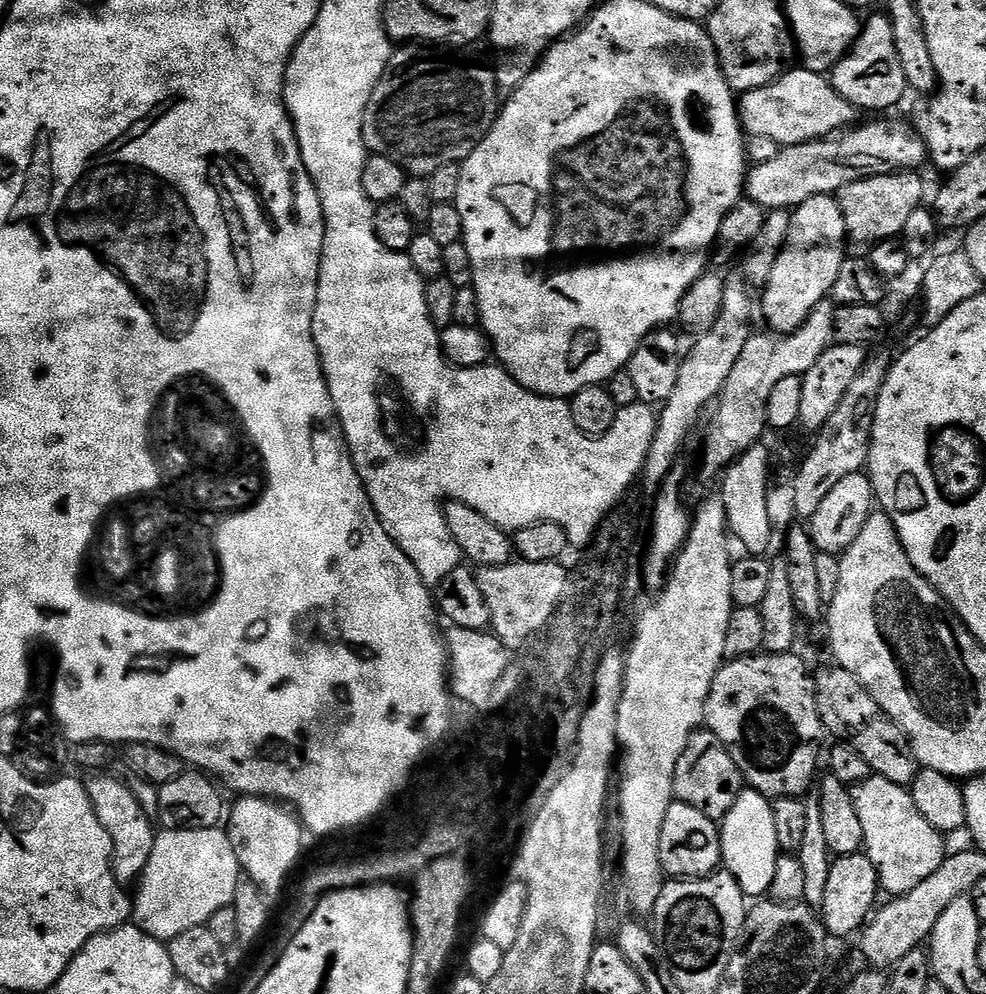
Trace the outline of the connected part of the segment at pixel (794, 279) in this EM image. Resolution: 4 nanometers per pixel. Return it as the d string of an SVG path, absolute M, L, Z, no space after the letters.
M835 195L815 196L802 202L799 208L791 213L792 221L788 231L788 243L778 254L774 262L774 270L770 270L768 283L763 285L764 292L764 320L776 334L798 330L806 322L806 318L826 298L831 297L834 282L838 282L838 274L842 270L846 259L846 237L848 231L842 218L840 201Z

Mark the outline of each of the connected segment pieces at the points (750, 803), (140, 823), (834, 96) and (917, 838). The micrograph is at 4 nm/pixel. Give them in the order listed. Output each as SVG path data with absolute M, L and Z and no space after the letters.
M755 790L741 792L738 802L725 814L719 830L723 867L736 879L745 897L767 897L772 890L774 870L778 870L778 858L782 855L774 827L772 800Z
M92 772L85 777L84 788L93 805L98 820L106 828L113 842L112 868L119 885L123 888L133 885L144 872L157 838L147 812L133 792L108 772Z
M803 66L796 67L777 76L774 82L770 82L766 86L758 86L739 97L740 127L749 137L774 138L774 142L787 146L811 140L822 140L841 130L847 130L857 123L857 108L850 102L846 102L846 98L838 95L827 75L812 72Z
M875 774L869 777L857 788L851 789L860 823L859 835L864 836L862 851L876 868L881 889L892 896L901 896L914 890L918 882L926 882L926 878L930 878L930 874L942 866L946 855L945 837L937 828L930 826L926 818L922 818L907 787Z

